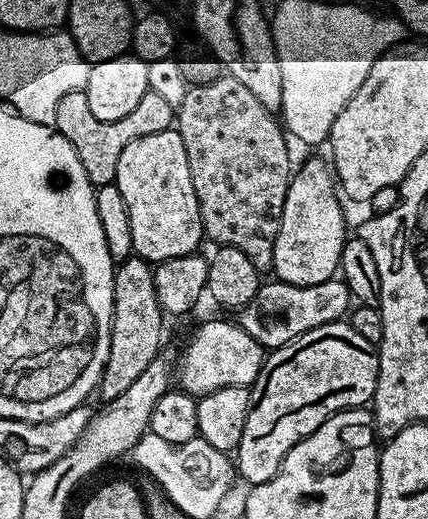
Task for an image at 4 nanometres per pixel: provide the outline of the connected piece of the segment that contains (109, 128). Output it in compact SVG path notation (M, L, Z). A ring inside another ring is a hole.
M83 90L77 92L65 92L57 103L57 116L55 117L55 129L73 144L73 152L77 152L77 160L81 160L81 168L85 168L85 176L89 176L91 185L98 188L112 185L115 181L115 169L117 160L121 160L121 152L125 152L126 146L133 144L141 136L153 136L153 132L165 132L172 129L177 122L176 107L159 95L158 92L147 90L145 96L141 96L141 104L129 112L129 116L121 116L121 120L97 120L93 112L89 112L89 100Z

